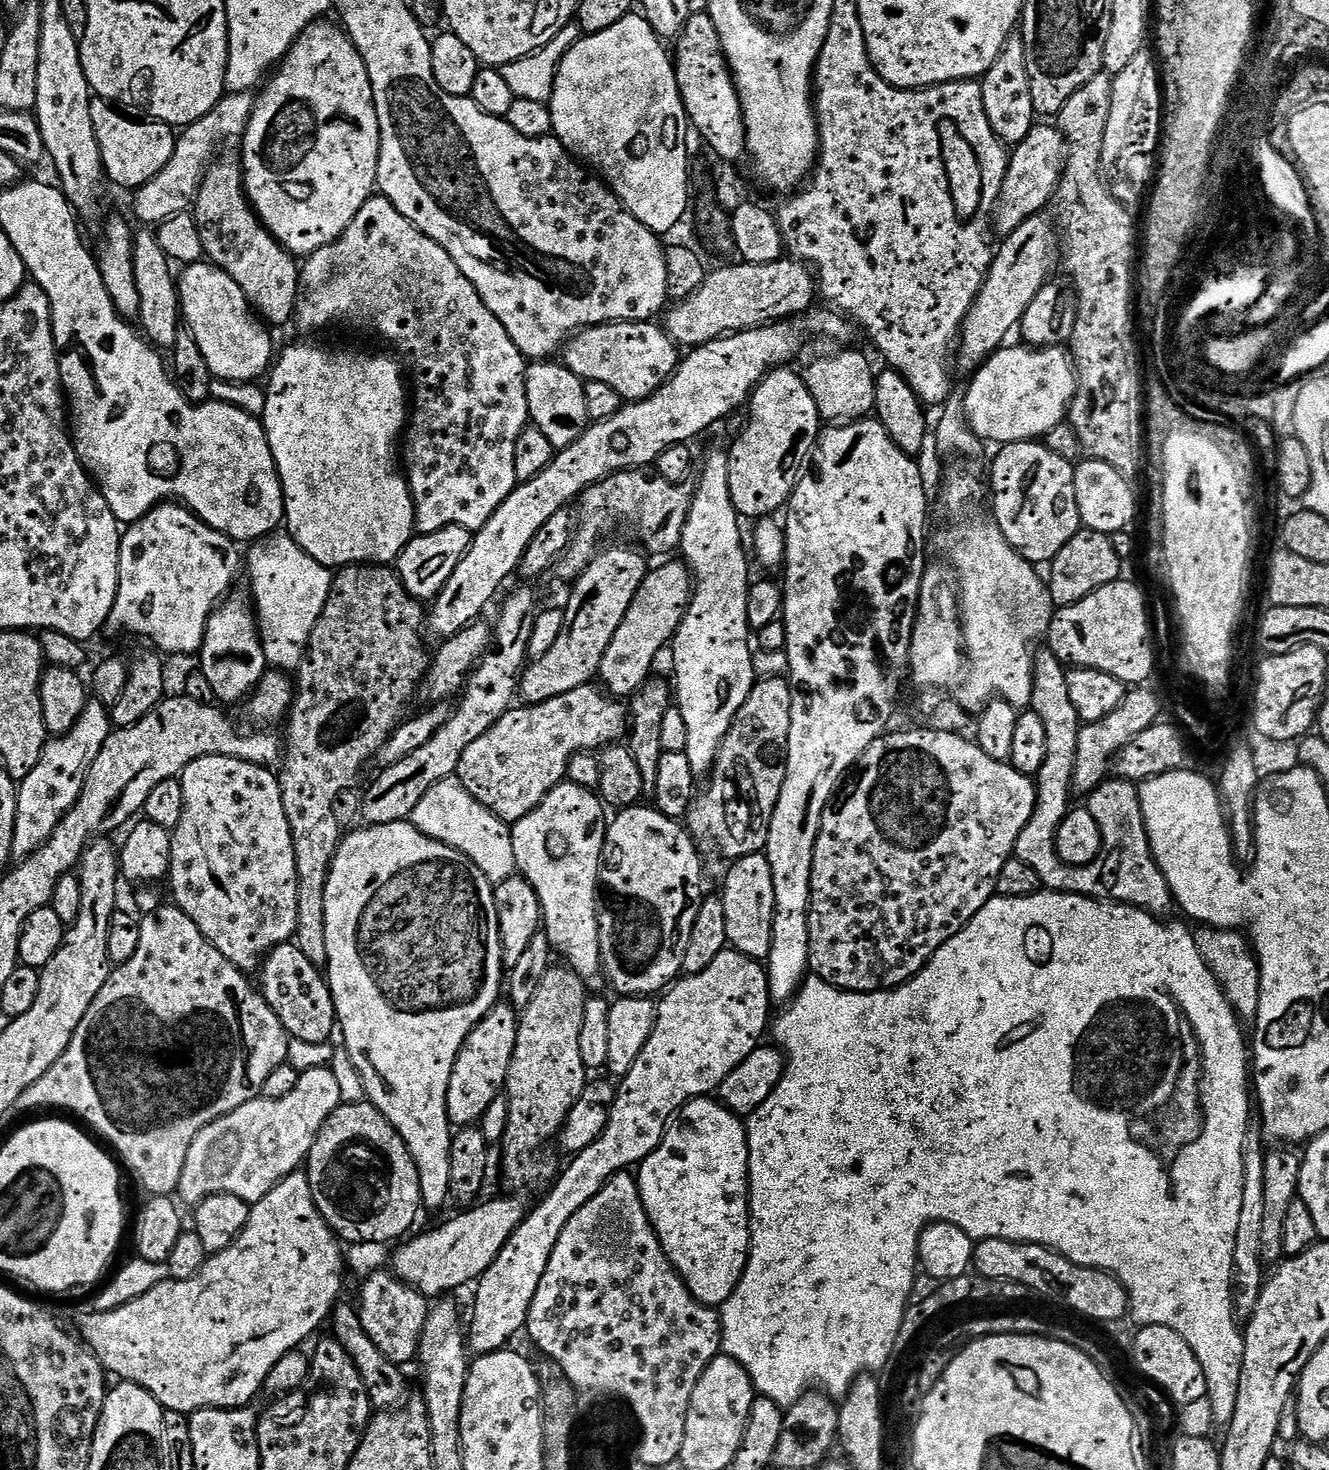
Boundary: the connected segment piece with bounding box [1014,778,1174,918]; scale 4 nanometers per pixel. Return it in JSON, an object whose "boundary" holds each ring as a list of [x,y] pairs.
{"boundary":[[[1108,778],[1096,788],[1094,793],[1094,811],[1099,829],[1102,830],[1102,848],[1094,862],[1086,867],[1070,867],[1064,864],[1056,855],[1056,816],[1040,816],[1040,820],[1031,816],[1030,822],[1022,830],[1022,834],[1016,839],[1014,856],[1015,859],[1025,862],[1038,872],[1041,885],[1051,892],[1069,892],[1075,896],[1088,896],[1092,900],[1105,902],[1119,902],[1133,904],[1136,908],[1143,908],[1152,916],[1168,918],[1174,912],[1172,891],[1166,882],[1165,875],[1157,866],[1153,858],[1152,847],[1149,845],[1149,836],[1146,834],[1145,820],[1142,818],[1141,800],[1139,787],[1131,780]]]}

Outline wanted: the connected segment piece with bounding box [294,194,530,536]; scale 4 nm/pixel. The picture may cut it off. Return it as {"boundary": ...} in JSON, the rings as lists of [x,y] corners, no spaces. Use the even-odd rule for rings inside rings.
{"boundary":[[[373,194],[362,206],[362,210],[354,214],[350,226],[346,226],[344,233],[333,244],[322,246],[303,261],[300,283],[302,291],[298,296],[294,324],[297,324],[302,331],[320,332],[323,328],[330,327],[331,324],[369,324],[370,327],[376,328],[377,334],[386,343],[393,344],[400,351],[399,359],[403,361],[410,373],[410,415],[406,431],[402,436],[402,460],[406,465],[408,489],[416,511],[415,531],[425,536],[459,524],[461,528],[467,528],[474,534],[479,528],[486,526],[494,510],[498,510],[498,506],[502,506],[502,502],[506,502],[506,498],[510,498],[510,494],[516,488],[518,481],[514,474],[514,446],[518,446],[518,438],[522,430],[529,427],[530,417],[526,402],[526,358],[518,350],[518,346],[514,346],[510,334],[506,334],[506,326],[502,326],[502,322],[494,318],[486,302],[482,302],[470,278],[466,278],[466,274],[458,270],[454,258],[450,258],[450,254],[446,254],[446,250],[442,250],[438,242],[422,234],[422,230],[418,230],[418,226],[410,222],[410,218],[398,214],[398,210],[385,196]]]}

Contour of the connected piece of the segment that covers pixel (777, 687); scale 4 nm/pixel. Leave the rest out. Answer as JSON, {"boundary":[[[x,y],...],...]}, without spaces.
{"boundary":[[[780,676],[757,679],[750,698],[738,710],[722,742],[707,781],[708,789],[705,792],[703,789],[693,800],[686,817],[686,827],[693,837],[709,836],[717,840],[729,861],[767,849],[770,818],[774,806],[778,806],[778,794],[782,794],[782,782],[786,778],[792,690],[791,683]]]}

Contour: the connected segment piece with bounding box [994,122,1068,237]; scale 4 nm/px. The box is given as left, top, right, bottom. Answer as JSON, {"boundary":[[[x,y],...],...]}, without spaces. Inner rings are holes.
{"boundary":[[[1048,122],[1037,123],[1022,138],[1022,142],[1011,149],[1006,178],[1002,182],[1000,203],[994,209],[996,228],[1001,237],[1009,236],[1022,222],[1030,216],[1041,215],[1044,207],[1053,203],[1056,191],[1064,177],[1064,162],[1068,159],[1068,146],[1059,127],[1052,128]]]}

